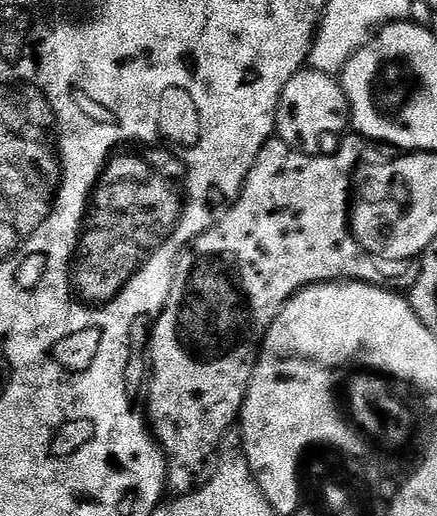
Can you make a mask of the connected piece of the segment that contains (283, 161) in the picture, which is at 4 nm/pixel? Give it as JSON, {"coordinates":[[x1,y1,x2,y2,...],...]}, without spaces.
{"coordinates":[[278,139,267,141,265,147,261,147,239,196,218,214,215,224,210,225,196,241,192,241,178,254,177,260,174,262,175,278,171,284,169,299,165,303,165,307,154,318,153,324,155,326,151,329,151,382,147,385,147,409,145,408,146,424,167,460,166,488,170,492,172,489,172,494,182,495,192,492,208,476,209,470,216,464,217,458,220,456,219,444,222,443,227,428,234,421,236,424,240,420,243,400,247,394,247,384,251,382,251,373,255,370,255,362,259,356,263,338,267,335,267,328,274,323,277,315,283,310,285,303,289,303,289,299,294,293,299,293,310,285,327,285,331,281,360,281,366,285,394,286,399,291,409,291,417,283,418,260,396,261,392,265,392,262,384,261,383,258,375,256,365,247,361,247,359,241,351,235,349,194,352,192,353,178,357,172,357,166,360,164,358,151,339,149,336,151,335,157,319,156,290,149,286,143]]}

